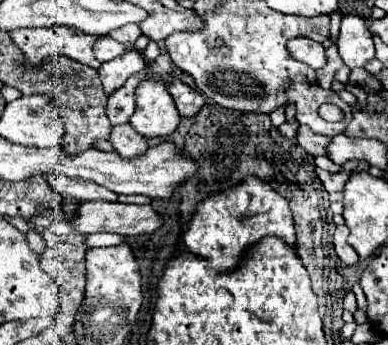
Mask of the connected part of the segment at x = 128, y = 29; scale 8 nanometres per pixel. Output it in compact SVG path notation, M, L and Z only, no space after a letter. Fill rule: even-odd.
M129 23L129 25L119 27L119 29L115 29L115 31L109 33L109 37L113 37L115 41L119 41L119 43L123 43L127 47L133 47L133 43L137 41L139 35L141 35L141 29L135 23Z

